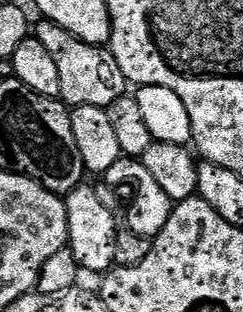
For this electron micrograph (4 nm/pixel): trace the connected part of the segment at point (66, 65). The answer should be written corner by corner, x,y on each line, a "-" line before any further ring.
41,20
38,26
36,23
35,36
55,60
55,68
59,71
60,101
66,106
90,106
104,110
126,94
127,83
123,68
119,68
115,56
105,46
87,44
59,24
48,20

